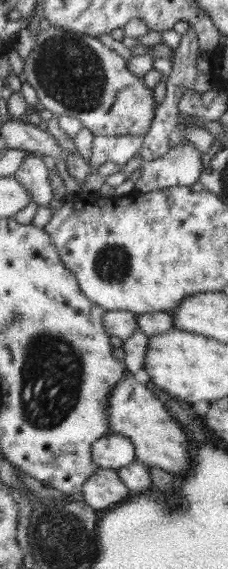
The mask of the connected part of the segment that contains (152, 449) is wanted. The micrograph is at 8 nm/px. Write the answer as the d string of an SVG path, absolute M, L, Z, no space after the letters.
M129 372L112 390L109 397L109 431L131 440L135 446L136 459L176 476L184 476L191 467L193 451L186 431L172 418L163 403L153 396L143 384Z

